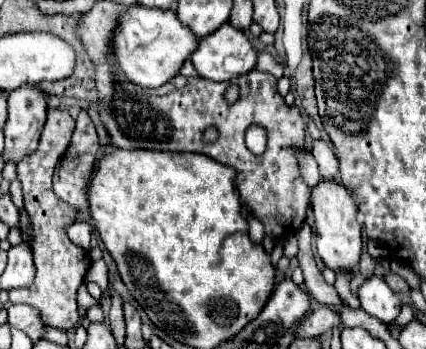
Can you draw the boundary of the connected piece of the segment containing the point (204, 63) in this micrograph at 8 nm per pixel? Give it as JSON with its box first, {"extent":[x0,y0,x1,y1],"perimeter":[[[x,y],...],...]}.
{"extent":[191,23,257,81],"perimeter":[[[225,23],[213,35],[199,39],[199,47],[191,55],[191,61],[193,61],[193,65],[201,77],[211,79],[211,81],[231,81],[231,79],[235,79],[239,75],[247,75],[249,71],[255,69],[257,51],[241,29]]]}

